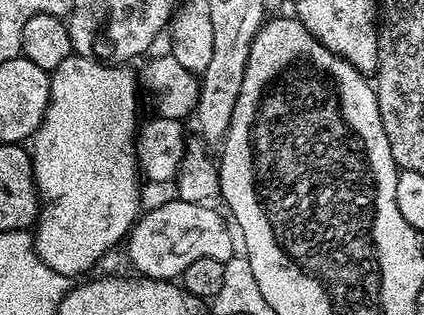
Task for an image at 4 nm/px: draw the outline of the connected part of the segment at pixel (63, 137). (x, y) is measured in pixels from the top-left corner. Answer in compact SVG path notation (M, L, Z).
M74 53L50 74L49 104L31 140L33 180L39 196L32 236L38 260L60 275L76 277L91 270L120 239L122 242L126 238L139 217L139 168L135 142L139 134L139 79L129 69L125 65L98 63Z

